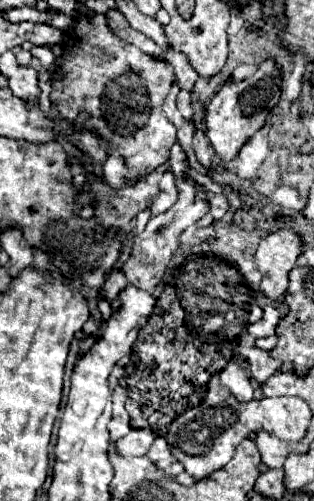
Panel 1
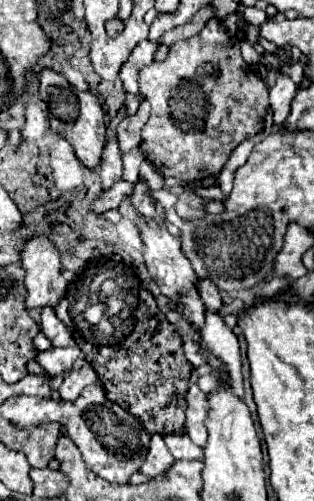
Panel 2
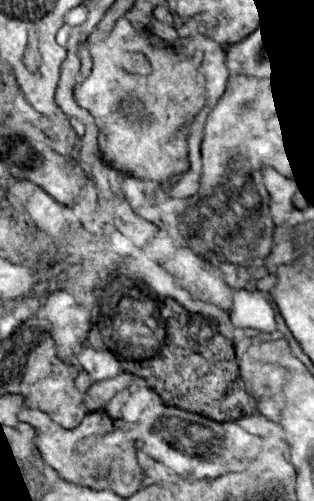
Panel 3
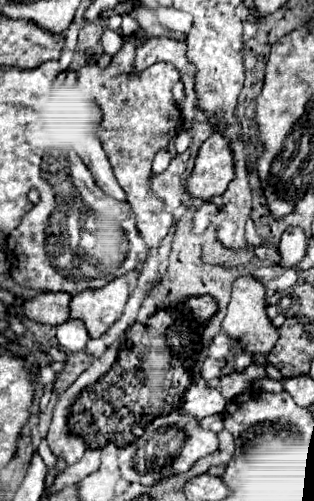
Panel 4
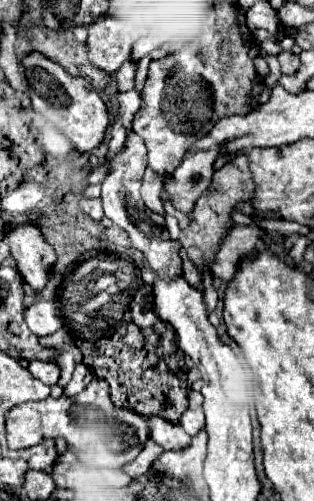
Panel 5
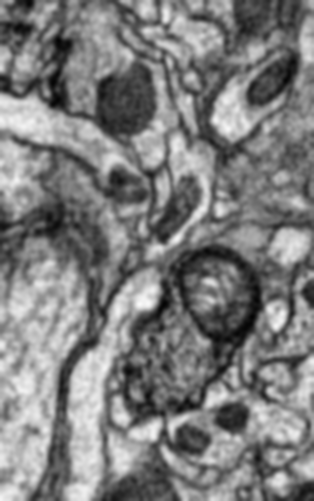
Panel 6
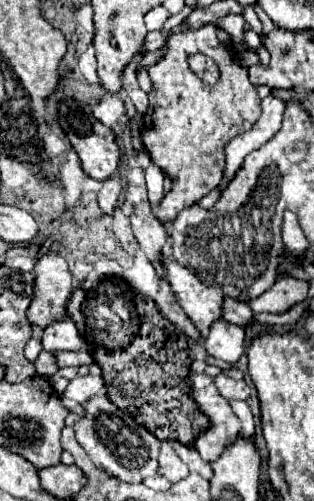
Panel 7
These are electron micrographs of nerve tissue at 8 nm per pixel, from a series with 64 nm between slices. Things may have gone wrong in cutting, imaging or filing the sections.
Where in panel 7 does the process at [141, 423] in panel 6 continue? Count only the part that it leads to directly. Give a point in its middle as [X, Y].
[191, 458]

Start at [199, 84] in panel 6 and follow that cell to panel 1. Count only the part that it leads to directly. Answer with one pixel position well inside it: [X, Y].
[186, 76]

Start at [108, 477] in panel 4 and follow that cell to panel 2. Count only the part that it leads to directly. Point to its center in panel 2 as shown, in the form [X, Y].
[158, 460]

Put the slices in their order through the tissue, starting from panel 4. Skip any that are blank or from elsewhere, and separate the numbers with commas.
4, 7, 3, 2, 1, 5, 6

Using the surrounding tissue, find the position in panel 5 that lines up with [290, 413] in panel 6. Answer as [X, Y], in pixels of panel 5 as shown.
[23, 413]

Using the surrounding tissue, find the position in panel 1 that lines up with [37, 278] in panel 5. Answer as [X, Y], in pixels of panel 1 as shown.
[276, 278]

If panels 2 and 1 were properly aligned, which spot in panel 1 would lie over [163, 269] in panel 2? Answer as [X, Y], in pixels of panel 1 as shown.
[150, 269]

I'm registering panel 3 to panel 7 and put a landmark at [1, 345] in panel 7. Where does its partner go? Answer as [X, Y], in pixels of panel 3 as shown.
[48, 397]

